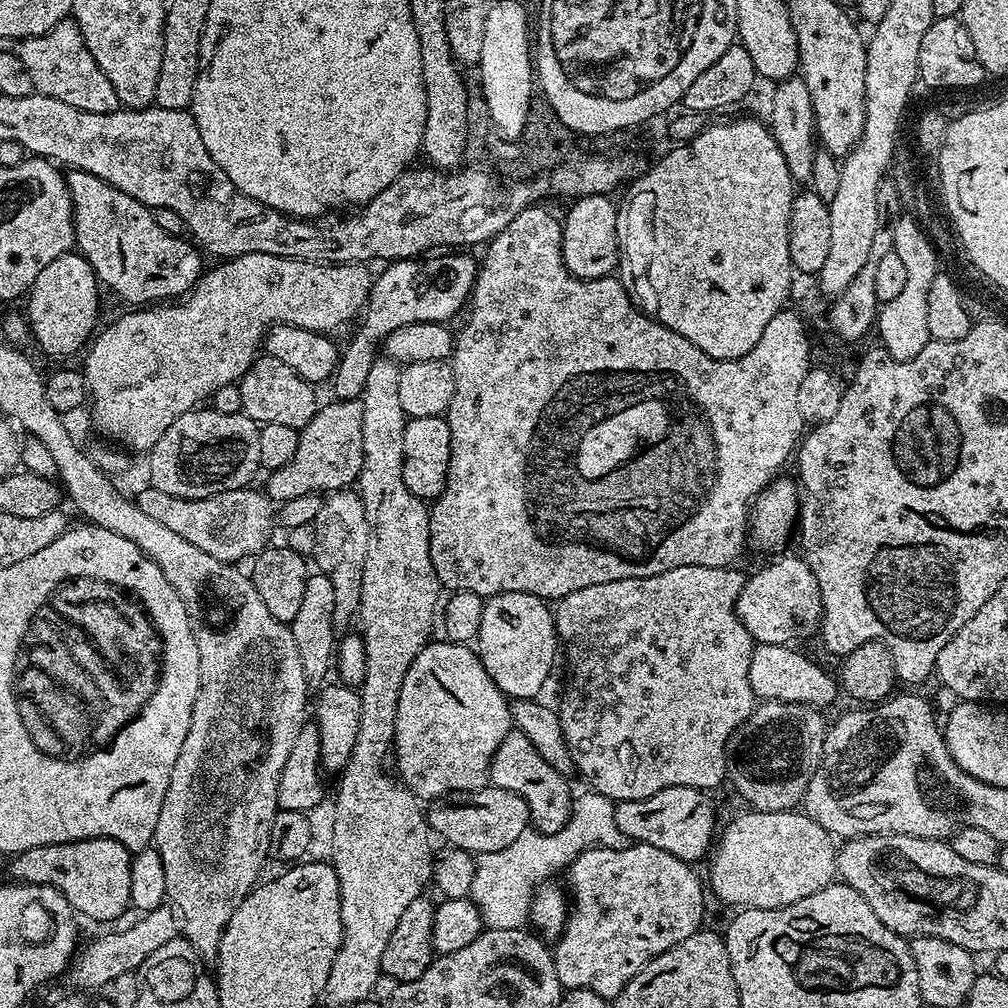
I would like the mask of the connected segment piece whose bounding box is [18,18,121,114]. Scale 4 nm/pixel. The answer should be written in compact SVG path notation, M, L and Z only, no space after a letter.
M63 20L44 36L31 36L19 41L18 53L39 95L58 98L58 102L66 102L66 106L78 106L78 110L94 114L114 112L121 107L114 86L110 86L110 78L106 78L98 62L94 62L94 54L90 54L75 20Z

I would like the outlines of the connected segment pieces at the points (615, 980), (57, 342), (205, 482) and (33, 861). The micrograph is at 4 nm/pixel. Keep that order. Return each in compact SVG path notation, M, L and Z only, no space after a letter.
M629 843L622 850L610 850L609 848L587 848L582 854L578 854L575 860L568 865L566 875L568 875L567 891L570 893L570 911L568 914L568 923L564 925L564 931L560 933L554 944L554 966L558 970L558 982L561 989L585 988L594 990L603 1000L611 1002L624 989L626 982L642 970L658 954L670 950L678 942L690 938L690 934L701 931L704 923L704 903L702 894L706 891L705 885L700 885L700 880L696 877L696 872L691 863L686 860L674 858L674 854L666 854L666 850L658 850L658 846L649 844Z
M73 250L54 258L54 262L34 278L26 293L26 319L31 339L34 342L36 339L37 346L48 356L72 356L80 347L83 349L98 328L100 292L102 288L96 279L96 271L79 251Z
M204 406L182 414L147 453L148 480L153 488L178 498L206 498L226 490L246 488L261 471L256 421L243 411L222 414Z
M105 836L52 843L17 853L11 859L9 877L19 883L54 887L63 894L77 915L110 924L131 905L131 857L128 848L116 839L107 839Z

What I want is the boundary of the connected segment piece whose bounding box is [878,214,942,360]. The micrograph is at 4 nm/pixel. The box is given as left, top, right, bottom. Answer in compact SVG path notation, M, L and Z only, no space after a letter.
M905 214L901 220L890 224L890 250L898 254L903 268L906 270L906 286L890 302L880 304L878 308L878 328L880 324L880 340L883 351L888 352L896 360L909 360L920 353L930 339L928 316L930 285L933 284L937 272L941 271L942 260L932 239L924 232L923 226L915 216Z

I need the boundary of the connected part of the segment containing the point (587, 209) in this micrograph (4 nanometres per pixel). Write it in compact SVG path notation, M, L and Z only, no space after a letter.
M607 195L581 196L565 216L562 216L562 254L569 274L579 280L597 280L611 276L620 262L620 246L616 238L618 208Z

